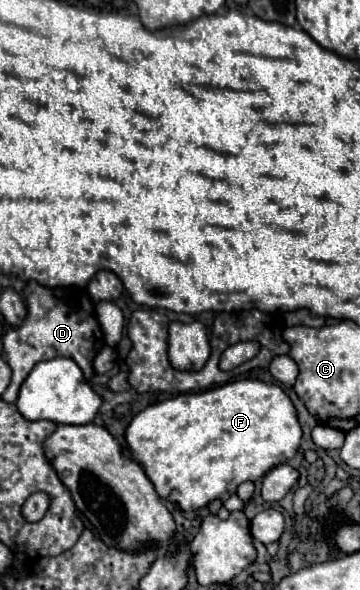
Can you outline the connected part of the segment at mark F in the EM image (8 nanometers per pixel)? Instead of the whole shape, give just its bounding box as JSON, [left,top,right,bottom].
[126,380,302,512]

